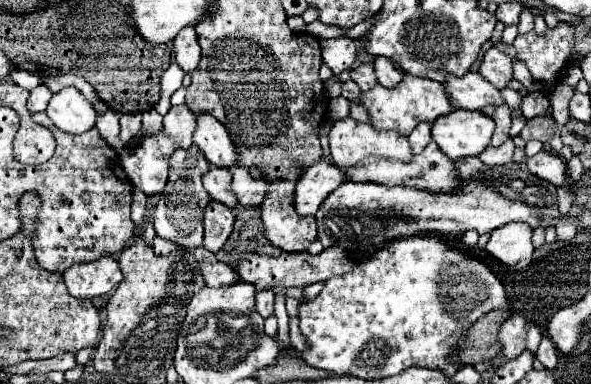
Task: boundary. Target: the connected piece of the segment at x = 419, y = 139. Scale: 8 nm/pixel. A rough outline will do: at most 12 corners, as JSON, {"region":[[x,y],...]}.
{"region":[[422,123],[410,133],[412,153],[430,143],[430,125]]}

